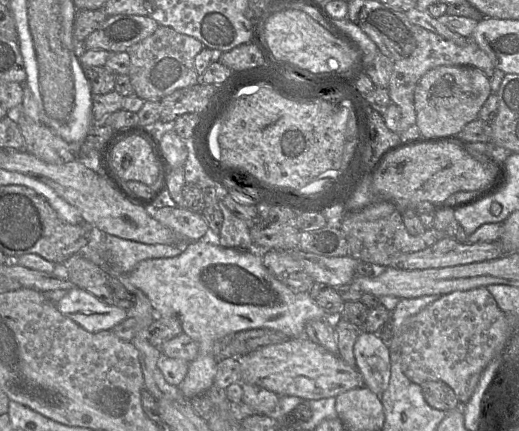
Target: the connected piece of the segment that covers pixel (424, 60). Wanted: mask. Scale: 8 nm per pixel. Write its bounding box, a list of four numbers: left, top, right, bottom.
[388,24,495,139]

